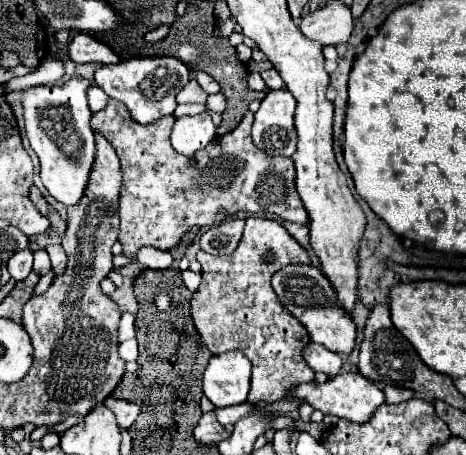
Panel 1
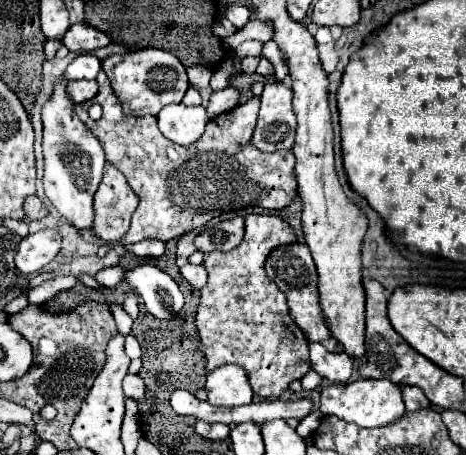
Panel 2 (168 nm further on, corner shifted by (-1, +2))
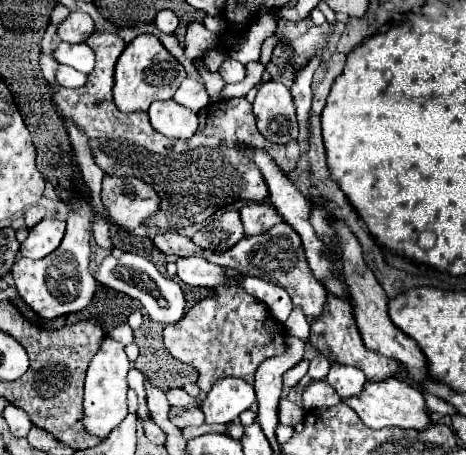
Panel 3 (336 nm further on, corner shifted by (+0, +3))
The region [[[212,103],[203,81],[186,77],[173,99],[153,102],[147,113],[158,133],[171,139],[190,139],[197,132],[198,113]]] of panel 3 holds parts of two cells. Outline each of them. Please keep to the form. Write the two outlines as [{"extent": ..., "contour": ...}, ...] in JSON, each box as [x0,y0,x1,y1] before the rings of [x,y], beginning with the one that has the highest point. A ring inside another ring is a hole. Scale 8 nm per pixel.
[{"extent":[173,77,213,114],"contour":[[[186,77],[182,81],[181,86],[176,89],[173,99],[177,104],[186,106],[197,114],[213,103],[207,94],[203,81],[190,77]]]},{"extent":[147,99,199,139],"contour":[[[174,99],[165,101],[155,101],[147,111],[150,124],[154,130],[171,139],[190,139],[197,132],[199,125],[199,115],[190,108],[177,104]]]}]

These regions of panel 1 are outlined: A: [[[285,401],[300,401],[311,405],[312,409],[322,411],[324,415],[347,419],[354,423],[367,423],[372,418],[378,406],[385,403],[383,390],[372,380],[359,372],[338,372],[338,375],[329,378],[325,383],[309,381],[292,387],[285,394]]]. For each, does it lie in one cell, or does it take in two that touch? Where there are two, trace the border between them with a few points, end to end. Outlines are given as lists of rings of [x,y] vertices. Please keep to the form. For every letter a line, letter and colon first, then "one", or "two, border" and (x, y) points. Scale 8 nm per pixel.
A: one

